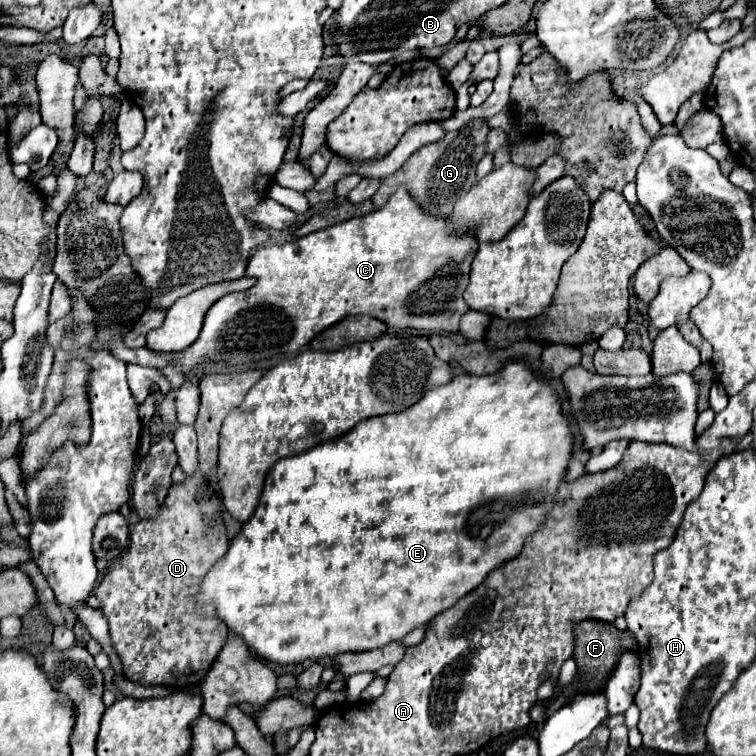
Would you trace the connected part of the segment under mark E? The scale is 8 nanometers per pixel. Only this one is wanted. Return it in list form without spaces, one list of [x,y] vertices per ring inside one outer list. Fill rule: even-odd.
[[[509,362],[495,374],[485,376],[459,374],[449,384],[429,390],[417,404],[403,412],[369,418],[357,424],[357,428],[347,432],[343,438],[329,440],[309,452],[279,460],[265,478],[263,496],[255,514],[247,524],[243,524],[241,534],[231,542],[223,560],[219,560],[205,576],[205,582],[201,582],[197,604],[215,604],[219,618],[231,632],[241,634],[251,652],[277,664],[301,664],[307,658],[319,660],[323,656],[335,658],[341,652],[365,652],[397,642],[411,630],[429,624],[429,620],[445,608],[451,608],[457,600],[461,600],[461,596],[475,590],[491,570],[503,566],[505,560],[513,560],[523,550],[527,536],[545,524],[547,512],[555,504],[557,488],[565,478],[571,454],[573,432],[561,410],[559,394],[547,384],[547,380],[533,374],[525,362]]]

